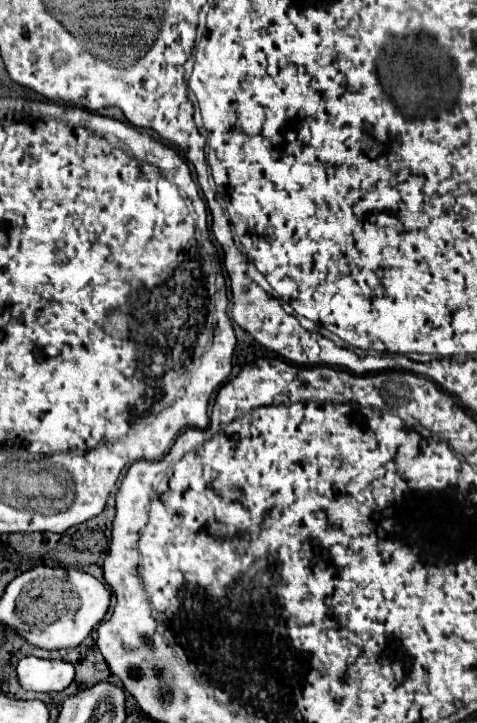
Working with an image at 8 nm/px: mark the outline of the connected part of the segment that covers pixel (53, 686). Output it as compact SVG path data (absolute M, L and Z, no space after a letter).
M26 656L16 666L24 690L60 692L74 680L74 666L66 660L44 660Z

